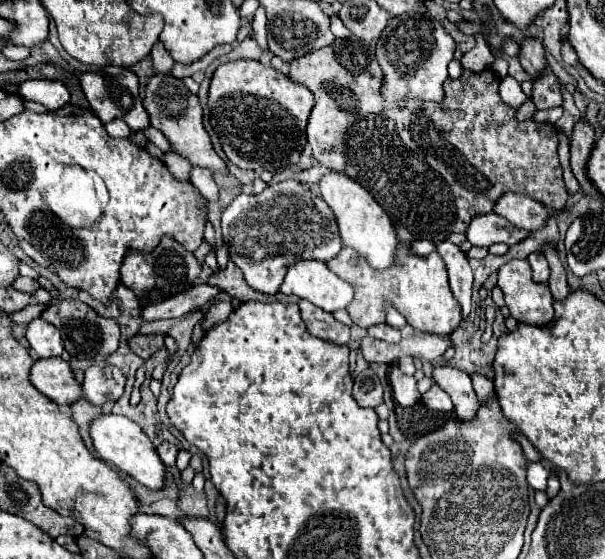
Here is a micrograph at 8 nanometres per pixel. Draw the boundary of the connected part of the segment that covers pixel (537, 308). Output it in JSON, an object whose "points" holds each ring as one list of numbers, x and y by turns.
{"points":[[508,261,498,269,498,287,516,321,546,325,554,317,548,283,536,283,528,261]]}

